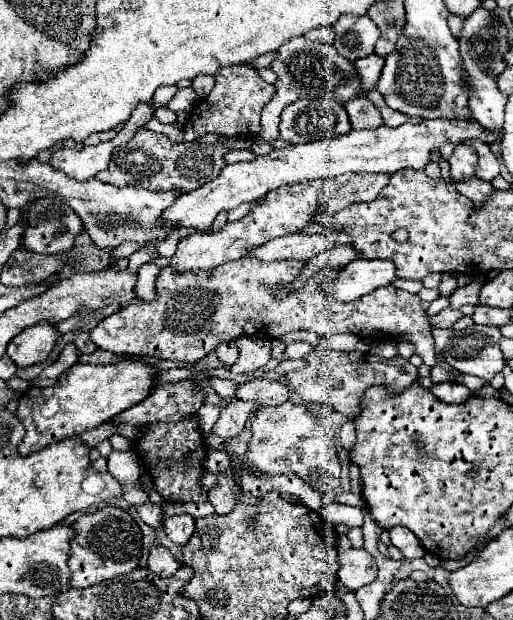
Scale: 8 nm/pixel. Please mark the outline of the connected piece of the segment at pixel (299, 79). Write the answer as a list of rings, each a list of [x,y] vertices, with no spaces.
[[[294,37],[286,41],[278,51],[274,61],[270,63],[270,69],[276,73],[276,95],[274,99],[264,107],[262,111],[262,133],[256,137],[258,141],[274,141],[278,139],[278,123],[280,113],[286,105],[298,101],[298,99],[314,99],[314,97],[332,97],[338,99],[338,103],[346,103],[360,95],[362,83],[356,73],[356,67],[352,61],[338,55],[334,45],[324,45],[318,41],[310,41],[306,37]]]

